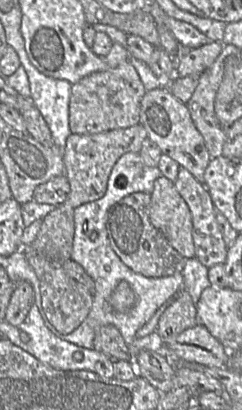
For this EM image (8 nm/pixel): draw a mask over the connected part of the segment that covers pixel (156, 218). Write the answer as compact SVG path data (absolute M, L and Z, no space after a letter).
M160 176L150 195L151 224L164 234L180 255L186 259L195 257L190 210L174 182Z

